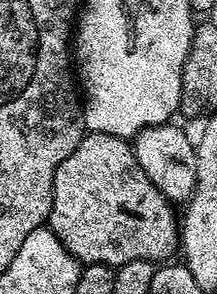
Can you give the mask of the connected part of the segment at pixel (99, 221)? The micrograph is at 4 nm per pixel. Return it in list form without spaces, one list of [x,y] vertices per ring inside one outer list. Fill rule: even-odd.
[[[90,131],[79,141],[75,153],[71,153],[71,157],[67,157],[67,161],[55,169],[53,200],[47,225],[82,265],[105,263],[116,269],[127,261],[140,259],[157,265],[168,260],[168,255],[179,247],[179,215],[173,211],[176,211],[174,204],[153,184],[151,177],[143,173],[133,155],[130,140]]]

